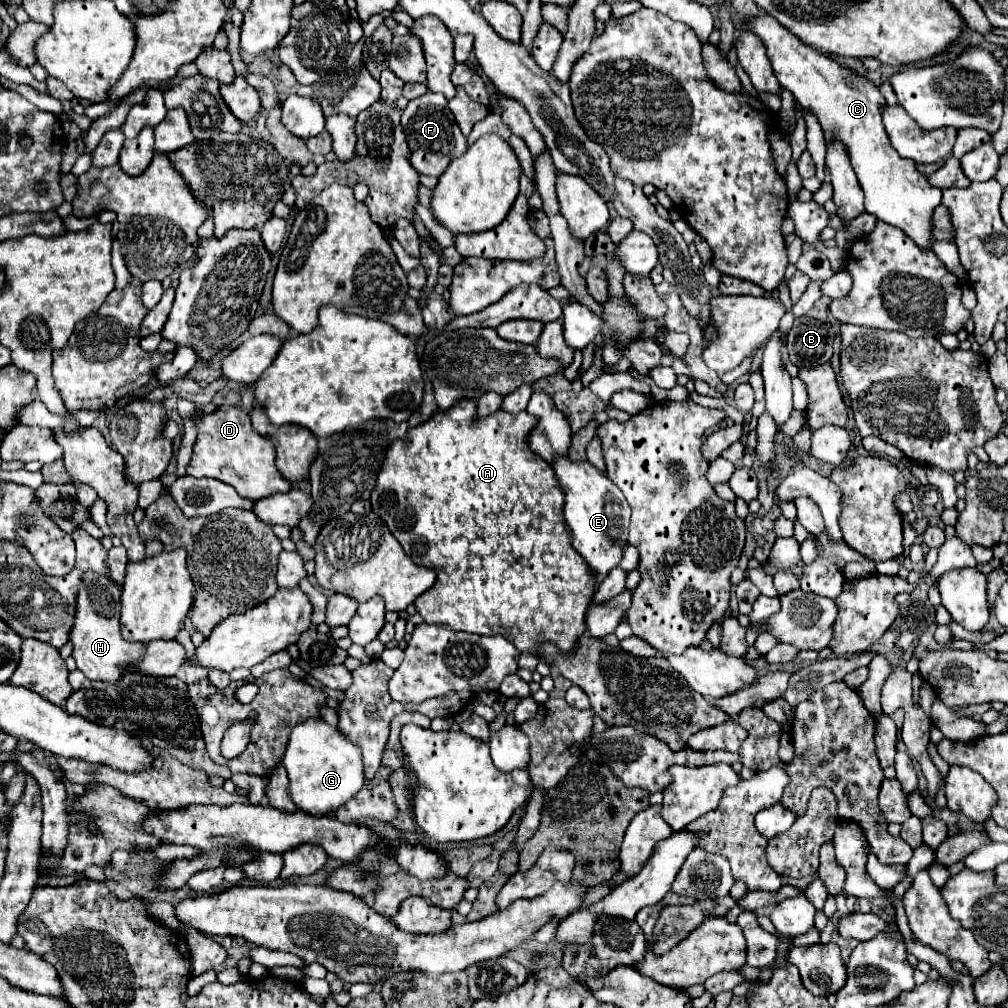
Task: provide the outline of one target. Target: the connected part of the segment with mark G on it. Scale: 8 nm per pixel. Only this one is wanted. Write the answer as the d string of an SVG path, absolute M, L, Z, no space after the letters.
M304 720L296 724L290 734L290 742L282 764L288 772L288 794L296 802L298 810L312 816L328 816L336 812L340 804L348 802L364 784L362 754L346 736L326 724L324 720Z

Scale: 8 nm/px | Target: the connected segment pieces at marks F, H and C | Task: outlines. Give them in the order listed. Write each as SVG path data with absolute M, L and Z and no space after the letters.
M424 94L416 100L410 100L408 106L402 112L402 128L412 152L410 164L426 176L436 176L440 178L444 174L444 170L448 168L448 164L466 152L468 144L466 144L466 136L460 132L448 104L446 98L440 94Z
M84 572L84 584L80 584L80 592L76 594L76 620L72 624L72 632L68 642L74 646L74 660L80 672L86 674L88 680L102 682L118 682L122 674L126 674L124 664L138 660L144 654L144 644L128 642L120 634L120 586L108 576L100 576L98 572Z
M768 14L750 16L746 22L746 30L756 34L766 46L772 72L778 78L780 86L796 96L802 110L818 118L826 142L838 140L846 146L850 164L864 190L866 212L874 214L882 222L898 226L918 246L930 248L930 220L934 208L942 200L942 190L932 188L926 176L916 170L916 164L912 160L904 160L892 150L882 124L882 106L886 104L886 100L882 98L878 86L872 80L856 74L848 66L838 64L828 54L816 52L814 48L806 46Z

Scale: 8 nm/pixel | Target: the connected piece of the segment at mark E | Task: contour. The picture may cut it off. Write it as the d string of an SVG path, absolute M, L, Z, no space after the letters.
M556 458L554 472L566 494L564 516L572 530L572 544L576 552L586 560L596 580L604 580L612 568L622 562L624 548L628 546L630 506L612 480L594 468L590 462L574 462L570 458Z

